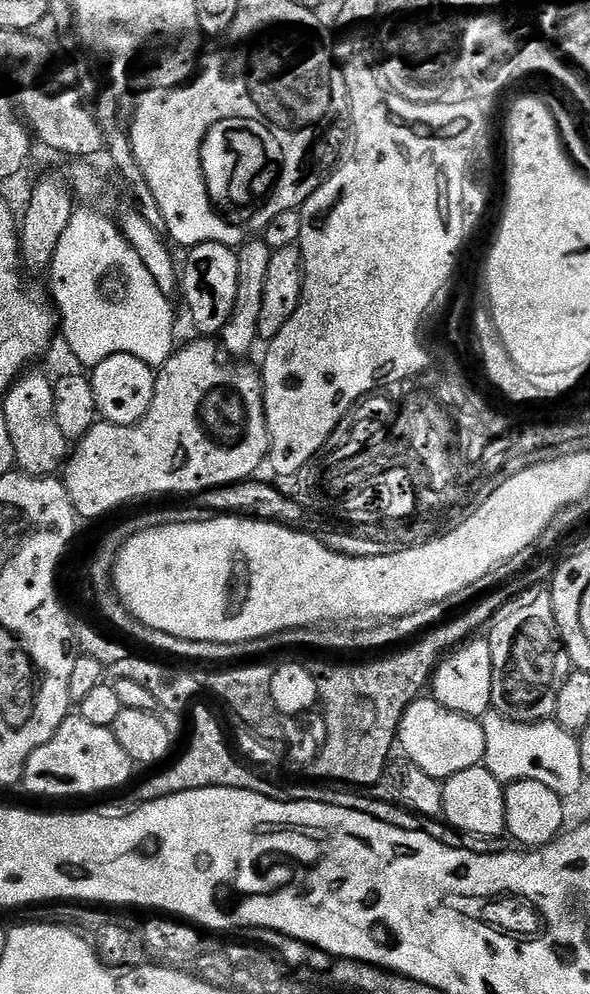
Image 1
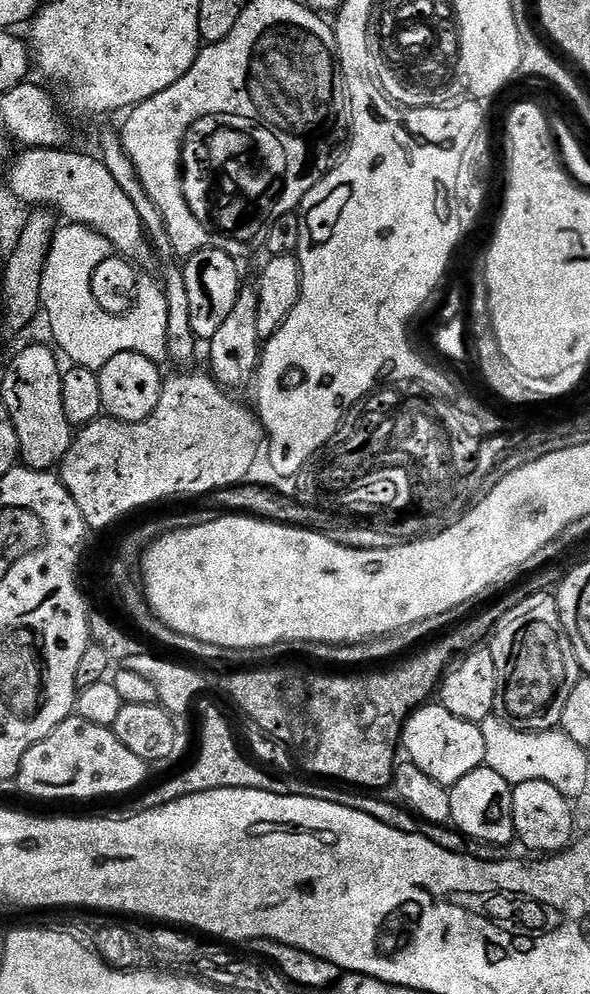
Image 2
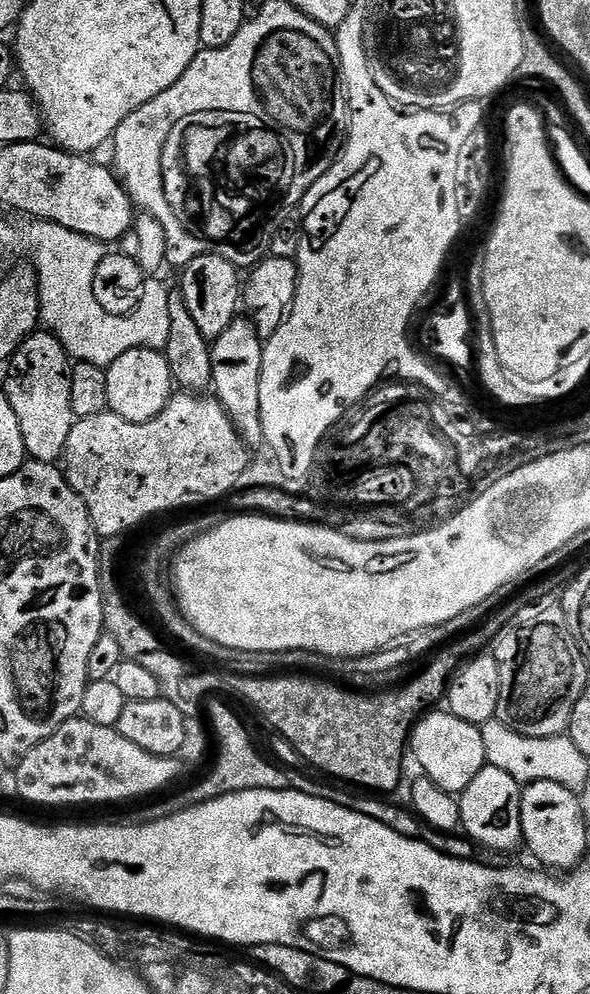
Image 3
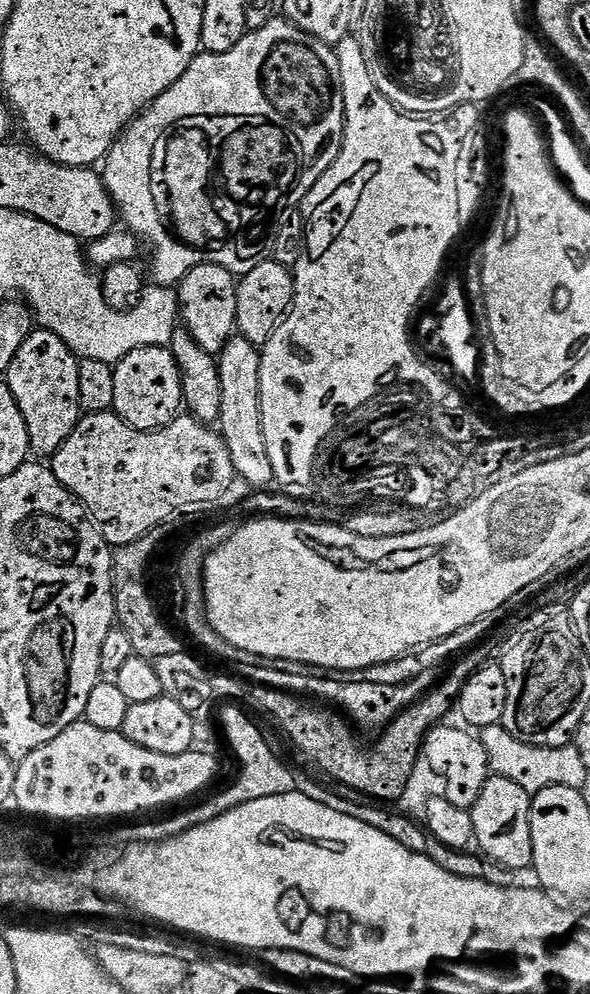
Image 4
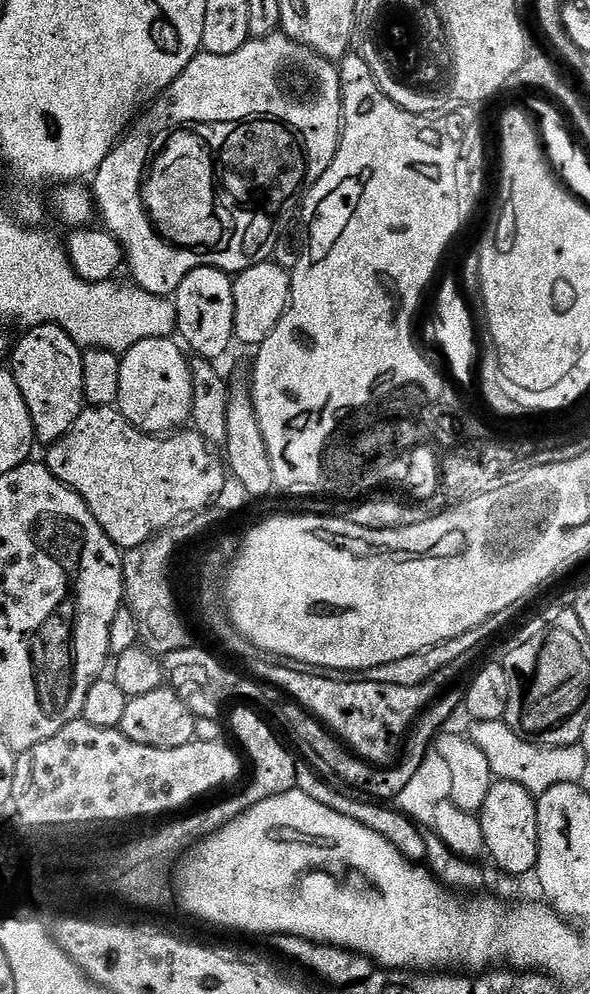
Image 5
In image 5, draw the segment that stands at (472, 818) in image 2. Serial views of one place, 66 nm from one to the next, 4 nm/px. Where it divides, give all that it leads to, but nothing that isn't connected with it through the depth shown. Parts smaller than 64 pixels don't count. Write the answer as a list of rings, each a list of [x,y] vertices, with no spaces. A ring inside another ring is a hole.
[[[493,779],[486,802],[478,813],[482,826],[482,838],[487,855],[504,872],[512,876],[524,876],[533,871],[538,858],[536,841],[536,801],[537,797],[513,780]]]

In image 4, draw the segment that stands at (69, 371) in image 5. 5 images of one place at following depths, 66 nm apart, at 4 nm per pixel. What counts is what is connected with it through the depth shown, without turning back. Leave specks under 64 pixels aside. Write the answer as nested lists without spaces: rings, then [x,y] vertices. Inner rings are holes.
[[[37,327],[20,345],[17,356],[10,362],[6,373],[6,383],[8,389],[14,394],[14,402],[18,402],[18,410],[22,410],[22,418],[26,418],[26,434],[28,435],[28,447],[37,457],[51,458],[55,452],[70,438],[74,426],[78,426],[82,409],[78,398],[78,366],[80,360],[58,338],[58,334],[48,331],[47,328]]]

